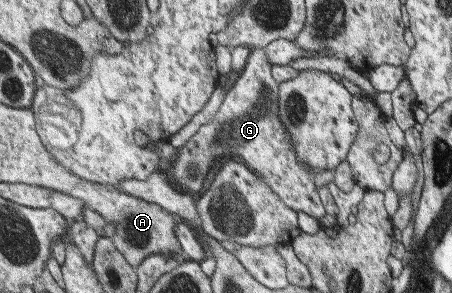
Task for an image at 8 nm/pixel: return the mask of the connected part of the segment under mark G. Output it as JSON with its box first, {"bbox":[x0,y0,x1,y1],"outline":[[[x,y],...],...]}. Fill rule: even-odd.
{"bbox":[166,48,325,219],"outline":[[[262,48],[249,49],[238,79],[233,85],[225,87],[223,101],[220,103],[218,111],[214,114],[213,120],[200,126],[198,131],[191,137],[190,142],[178,148],[176,159],[170,163],[166,171],[170,179],[177,182],[177,186],[180,186],[184,193],[197,195],[201,187],[204,186],[204,179],[208,178],[208,174],[212,174],[212,166],[216,166],[216,158],[220,158],[221,155],[238,155],[244,160],[246,168],[257,174],[263,184],[266,184],[274,194],[281,198],[285,206],[288,206],[296,213],[302,212],[314,219],[322,218],[325,211],[313,184],[315,173],[312,172],[310,166],[300,163],[291,135],[286,134],[283,121],[279,117],[277,90],[280,83],[271,77],[271,64]]]}

